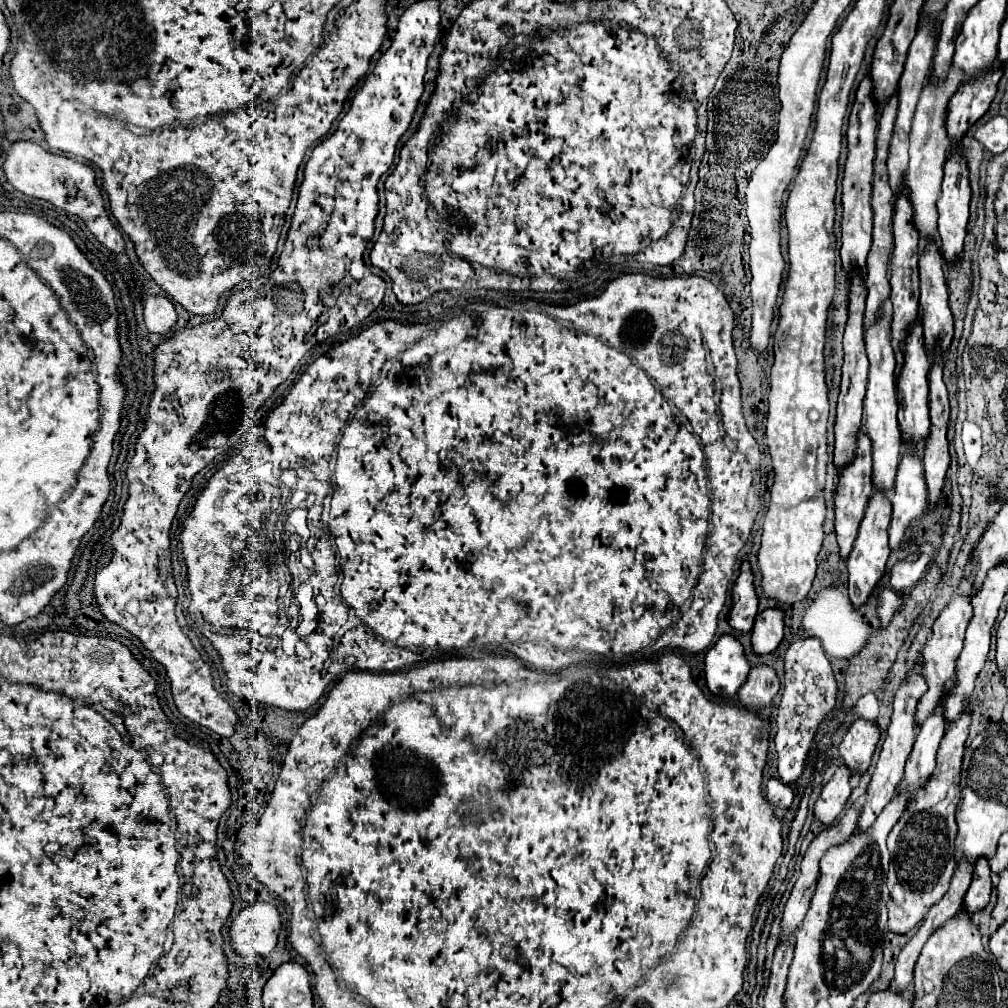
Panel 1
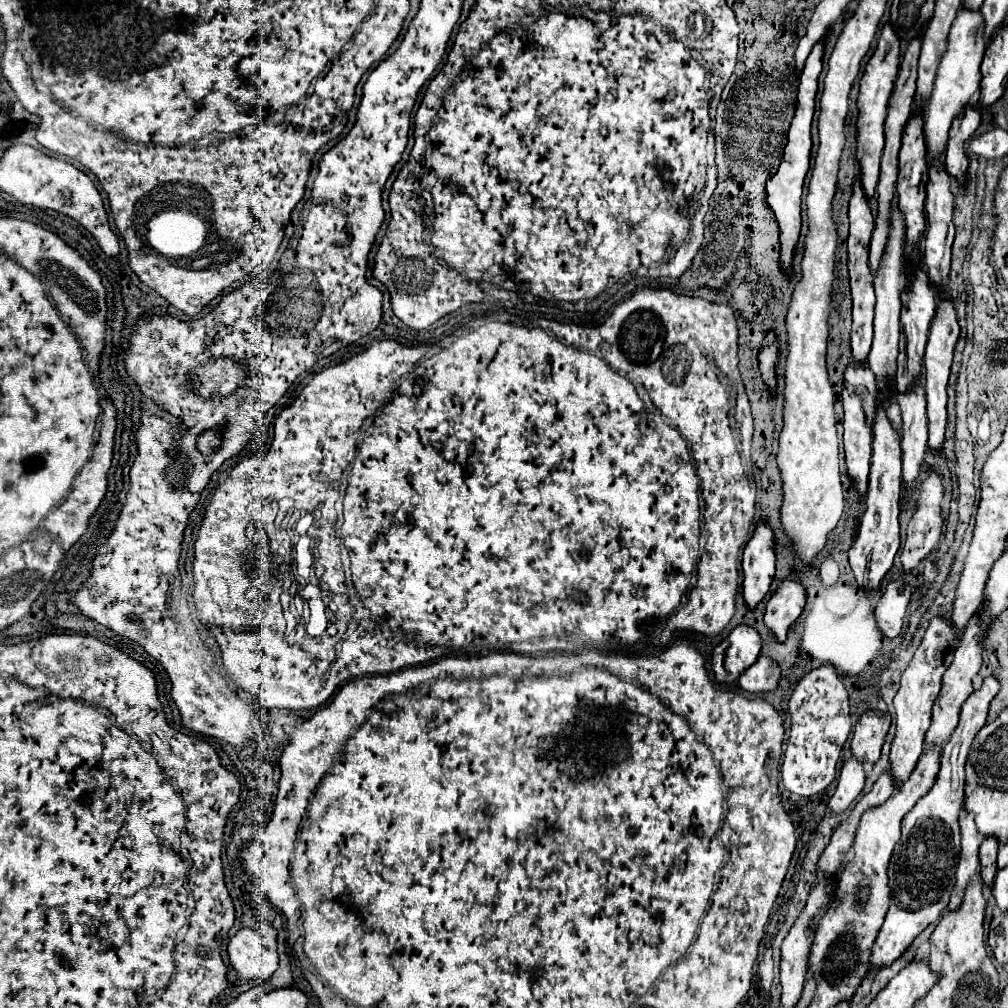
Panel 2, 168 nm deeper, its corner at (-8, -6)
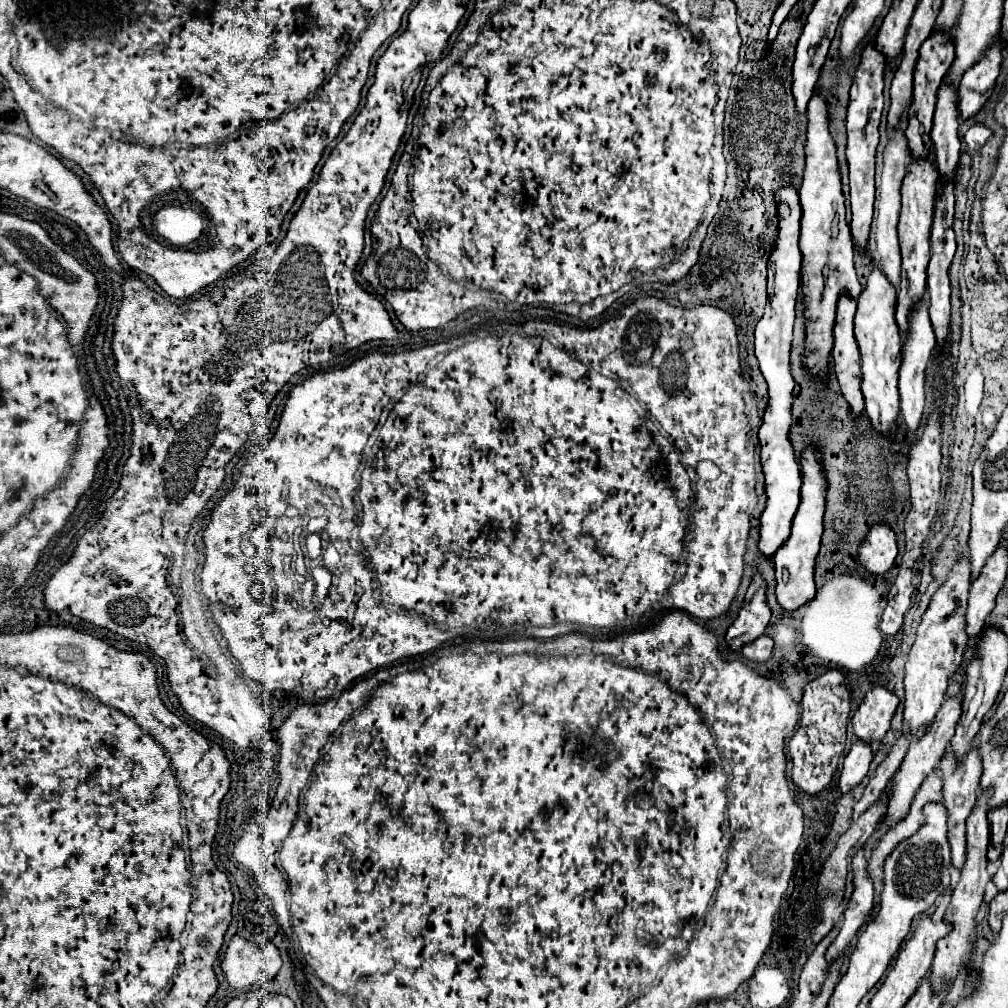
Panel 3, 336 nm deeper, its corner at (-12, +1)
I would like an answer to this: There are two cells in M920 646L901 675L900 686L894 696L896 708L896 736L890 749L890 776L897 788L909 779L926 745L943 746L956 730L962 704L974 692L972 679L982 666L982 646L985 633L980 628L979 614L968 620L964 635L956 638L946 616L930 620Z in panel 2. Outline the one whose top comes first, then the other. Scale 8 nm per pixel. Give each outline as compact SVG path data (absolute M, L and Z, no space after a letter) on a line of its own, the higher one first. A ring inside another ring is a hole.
M975 614L972 619L968 620L968 625L965 628L964 635L959 638L959 644L954 650L952 664L948 666L944 672L942 679L941 691L936 702L933 705L931 724L928 732L925 735L925 744L931 746L943 746L949 741L952 732L956 730L959 722L959 714L962 704L974 692L972 679L978 675L980 666L982 666L982 646L985 633L980 628L979 614Z
M946 616L932 618L925 632L922 643L901 675L900 686L893 700L893 706L896 708L896 736L891 743L888 772L896 782L897 788L909 779L909 775L916 767L917 759L920 759L922 752L925 751L925 735L931 724L933 705L941 691L944 672L952 664L954 650L959 644L959 638L956 638L955 630L951 628Z

